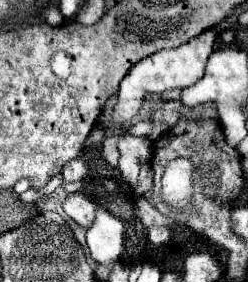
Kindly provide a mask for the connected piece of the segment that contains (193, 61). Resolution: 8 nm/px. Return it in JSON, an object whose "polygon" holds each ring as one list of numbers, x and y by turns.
{"polygon":[[203,31,199,37,195,37,193,41,187,41,185,45,173,47,173,49,161,49,149,57,145,57,141,63,133,65,133,69,123,77,121,85,119,85,119,101,115,107,115,125,131,125,141,109,143,97,147,93,163,93,167,89,185,89,189,85,193,85,197,79,203,77,203,69,205,63,209,59,209,55,213,53,213,45,215,45,217,33,215,31]]}

